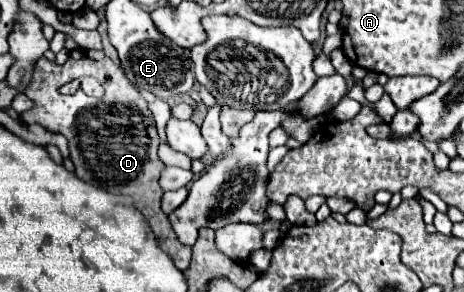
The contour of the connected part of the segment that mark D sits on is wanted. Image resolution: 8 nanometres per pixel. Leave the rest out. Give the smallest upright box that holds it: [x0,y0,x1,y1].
[20,50,192,270]

